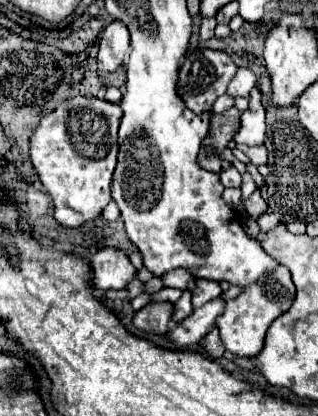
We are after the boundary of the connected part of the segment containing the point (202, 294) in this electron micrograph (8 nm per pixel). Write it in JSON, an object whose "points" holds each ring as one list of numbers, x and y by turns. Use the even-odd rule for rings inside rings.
{"points":[[204,278,202,280,196,280,196,292,192,294,192,304,194,308,206,304,208,300,216,298,218,294,222,294,222,288,218,282,206,282]]}

